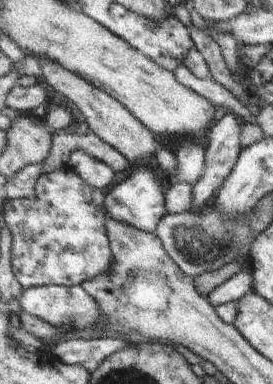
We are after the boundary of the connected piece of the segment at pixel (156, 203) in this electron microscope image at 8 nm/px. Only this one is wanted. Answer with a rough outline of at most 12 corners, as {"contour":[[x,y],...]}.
{"contour":[[131,165],[103,197],[117,220],[152,232],[166,214],[160,175]]}

